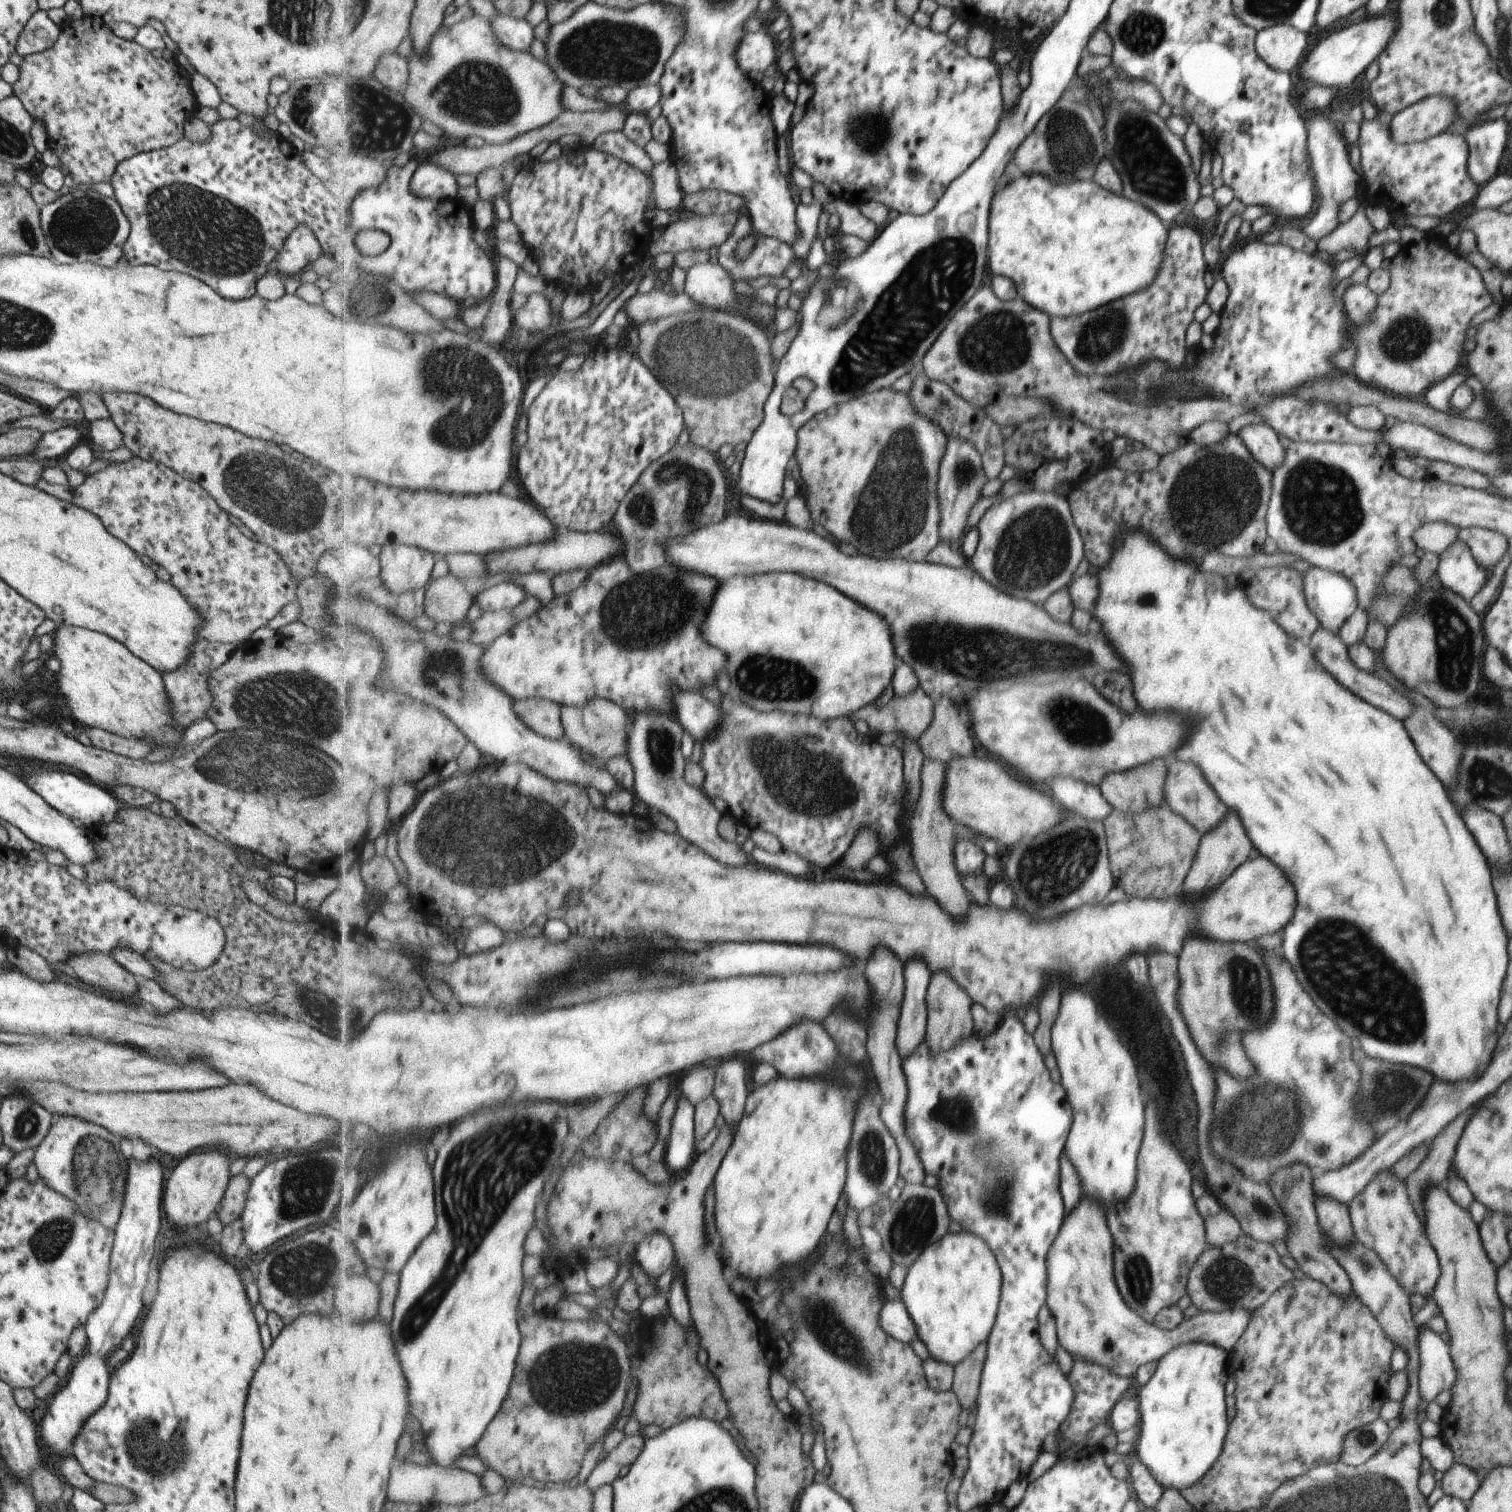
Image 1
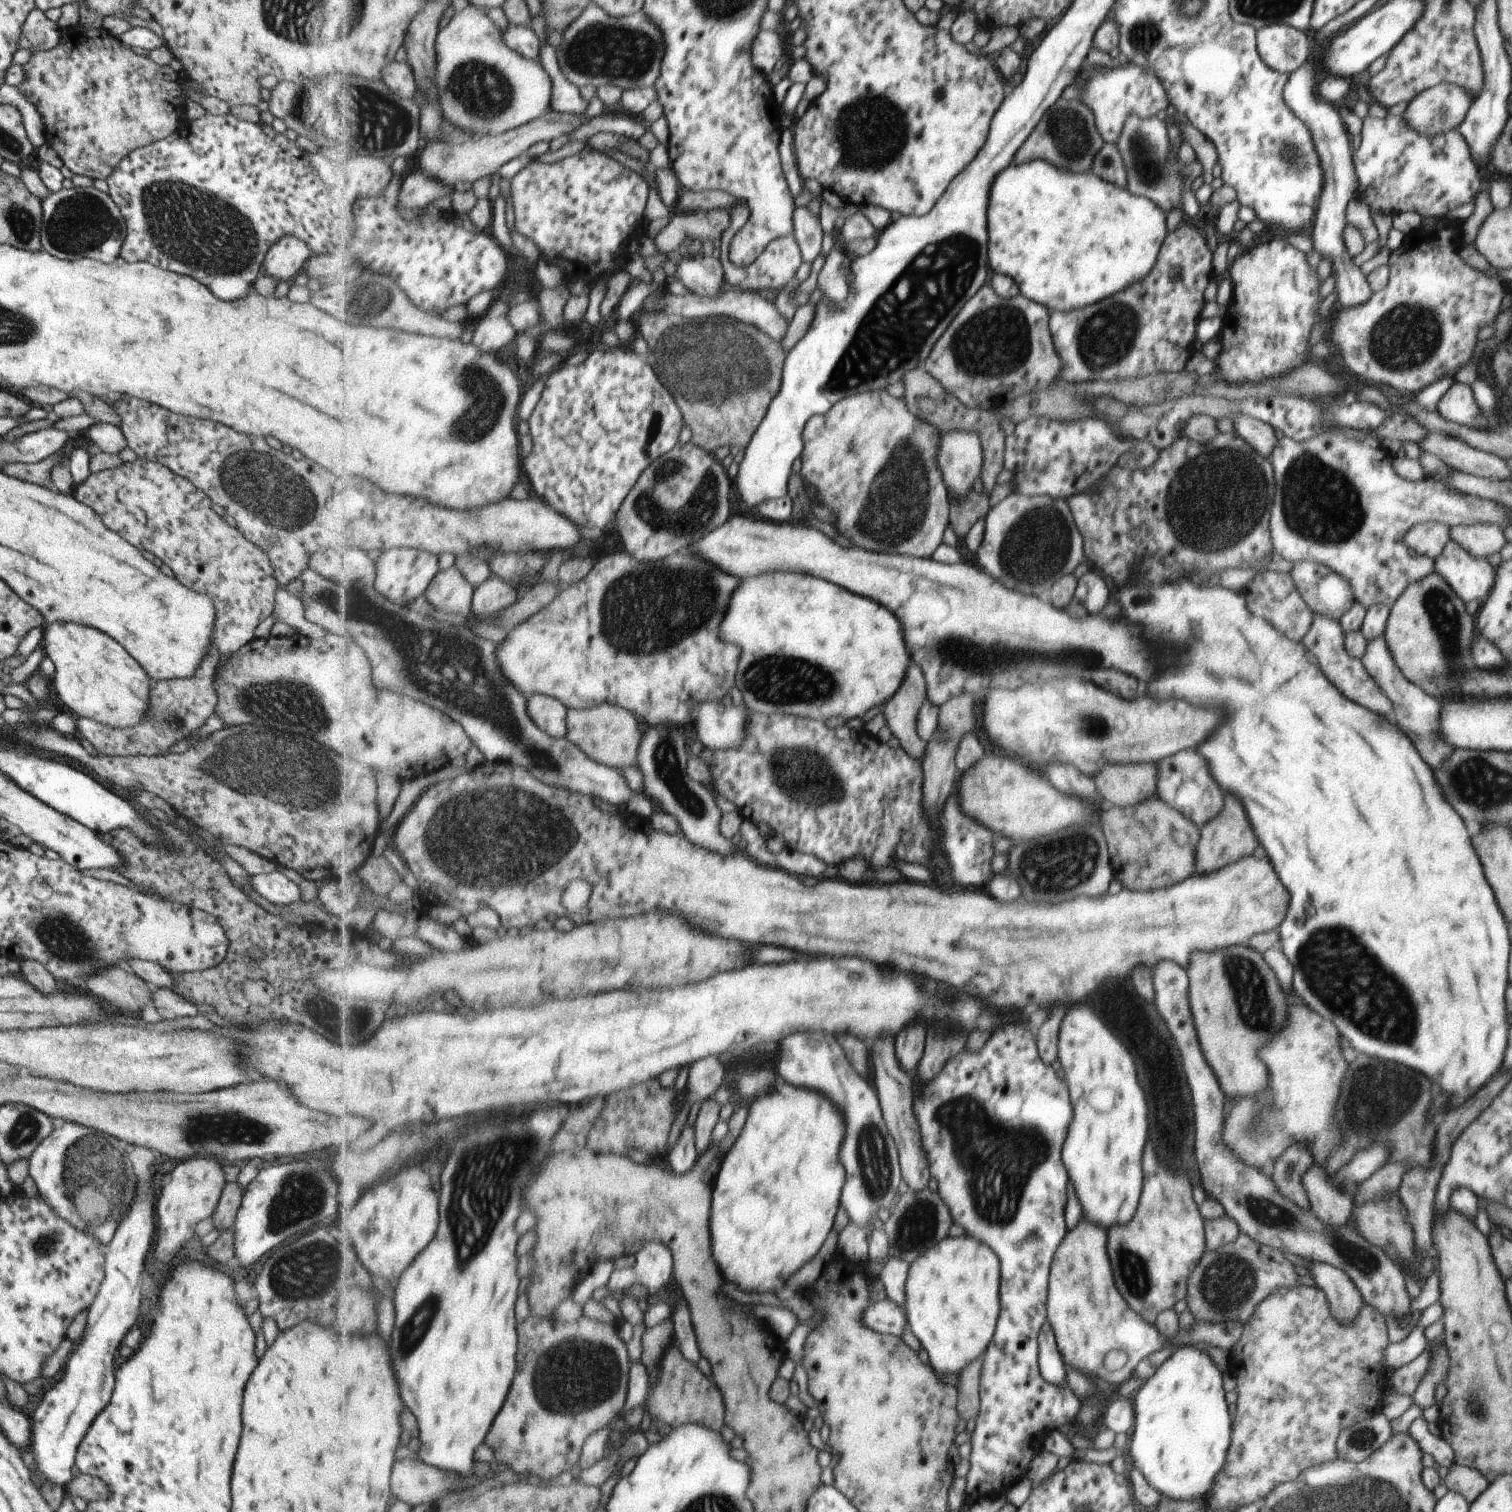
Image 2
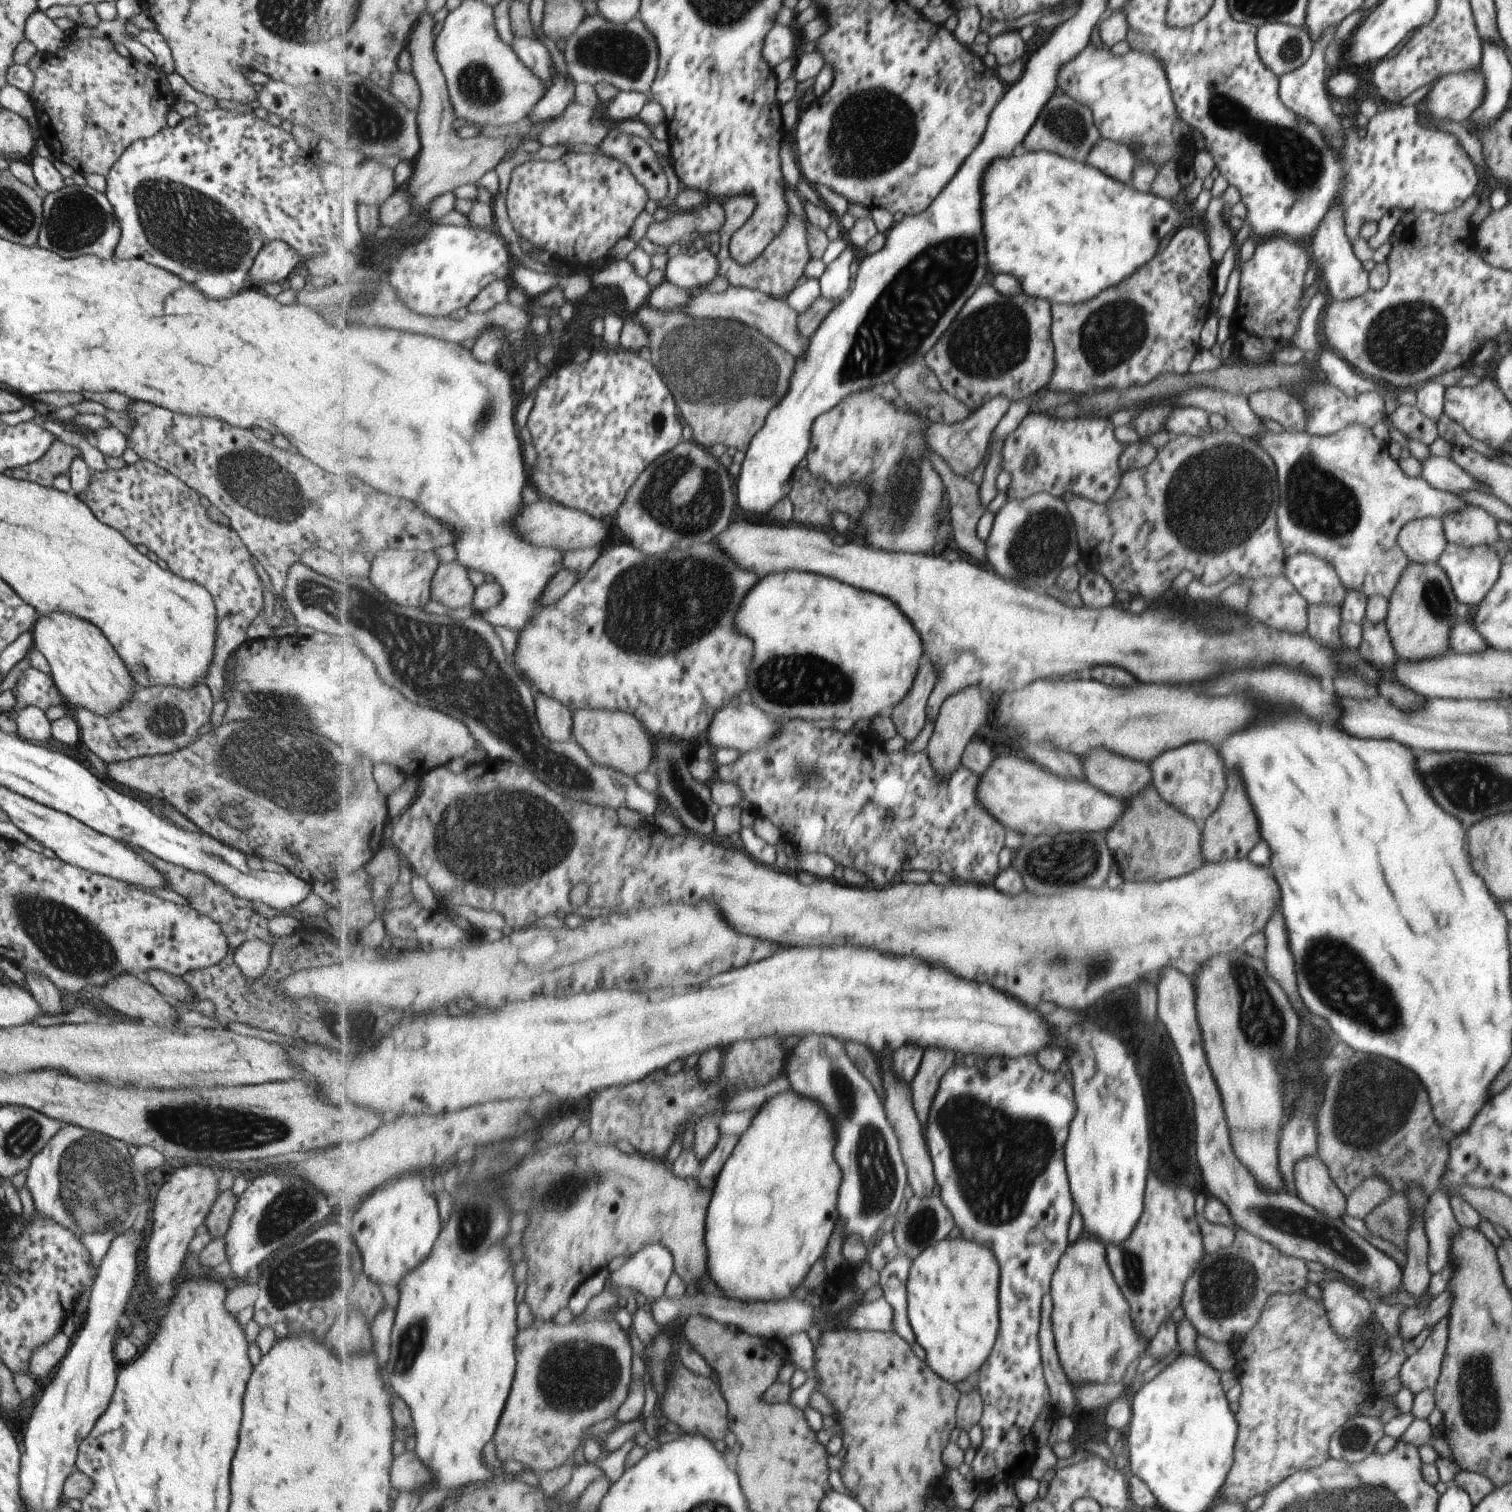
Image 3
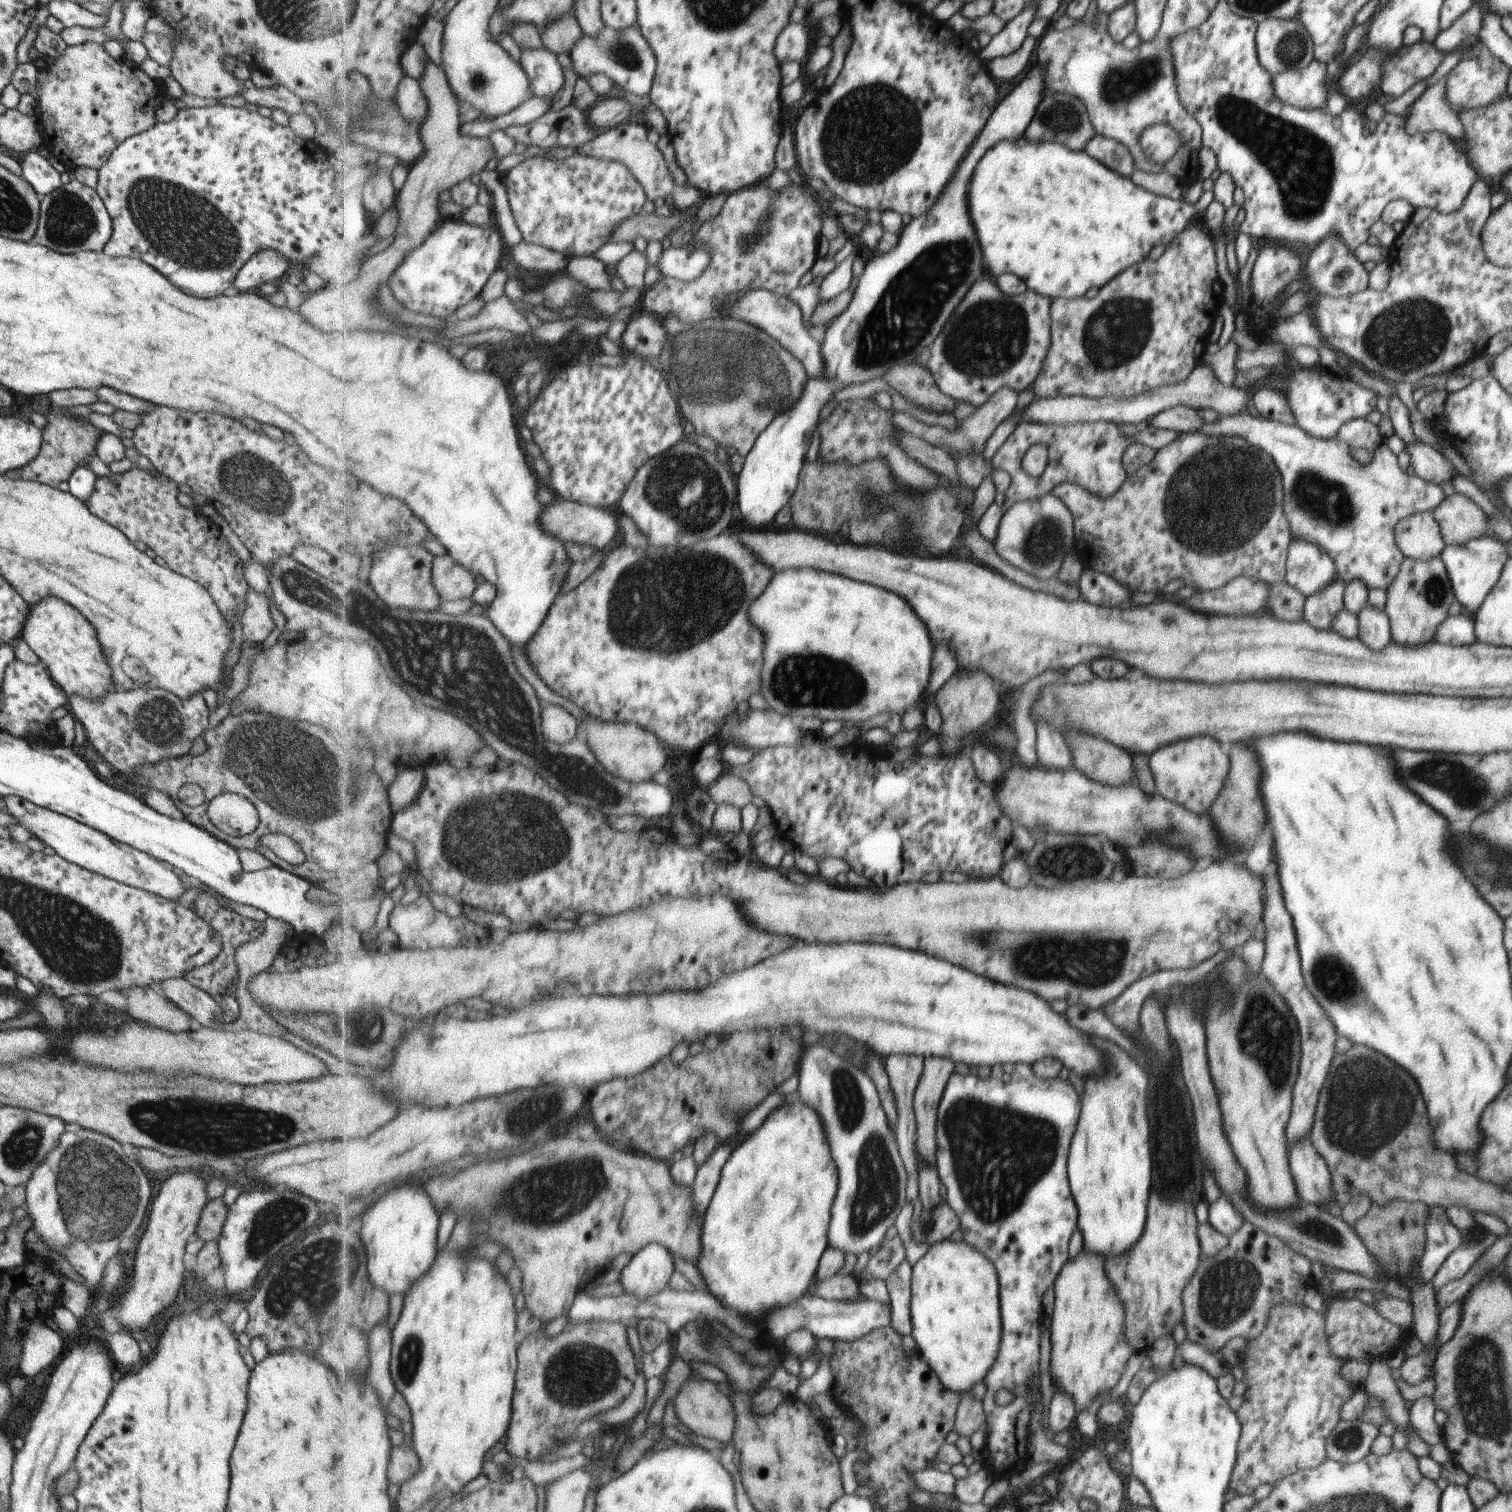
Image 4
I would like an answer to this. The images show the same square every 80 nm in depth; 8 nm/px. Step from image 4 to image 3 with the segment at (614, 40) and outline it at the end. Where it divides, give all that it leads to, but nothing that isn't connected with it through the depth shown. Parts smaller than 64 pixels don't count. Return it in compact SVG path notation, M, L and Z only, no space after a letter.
M602 13L590 15L582 26L567 40L564 51L569 75L577 83L608 83L621 91L638 91L651 94L659 75L661 50L658 39L639 17L630 23L608 20Z

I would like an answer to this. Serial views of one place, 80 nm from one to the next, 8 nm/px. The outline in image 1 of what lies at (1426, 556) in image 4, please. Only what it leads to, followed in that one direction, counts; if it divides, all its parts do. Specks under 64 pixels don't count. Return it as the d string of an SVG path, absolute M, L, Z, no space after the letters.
M1430 521L1420 525L1412 535L1420 553L1444 552L1450 544L1459 538L1459 529L1454 524L1444 521Z

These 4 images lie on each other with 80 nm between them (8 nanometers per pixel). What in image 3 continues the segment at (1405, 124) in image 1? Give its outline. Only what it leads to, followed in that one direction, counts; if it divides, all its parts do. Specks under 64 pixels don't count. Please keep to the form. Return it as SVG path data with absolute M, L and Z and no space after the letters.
M1466 71L1440 77L1416 107L1417 118L1464 124L1485 95L1483 73Z

